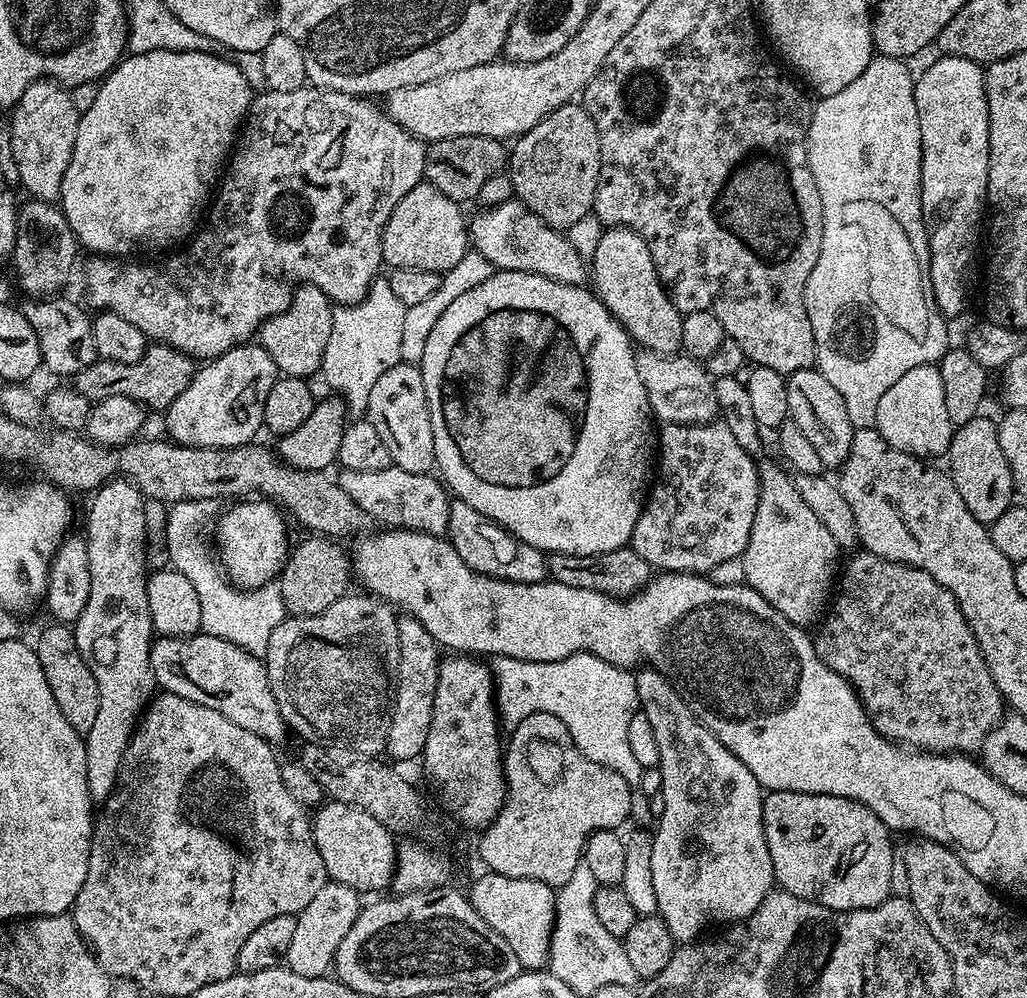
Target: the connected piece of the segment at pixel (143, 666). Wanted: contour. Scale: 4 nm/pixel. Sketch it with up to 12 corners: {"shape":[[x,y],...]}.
{"shape":[[146,498],[88,504],[90,598],[74,625],[98,682],[84,737],[93,805],[116,791],[157,687]]}

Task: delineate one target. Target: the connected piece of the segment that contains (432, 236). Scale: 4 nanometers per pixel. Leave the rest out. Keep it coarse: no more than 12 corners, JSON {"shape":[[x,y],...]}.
{"shape":[[421,182],[382,234],[389,269],[445,273],[470,251],[457,201]]}

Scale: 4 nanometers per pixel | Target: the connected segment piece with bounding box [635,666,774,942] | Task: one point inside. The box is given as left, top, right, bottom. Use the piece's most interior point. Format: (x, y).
(710, 864)

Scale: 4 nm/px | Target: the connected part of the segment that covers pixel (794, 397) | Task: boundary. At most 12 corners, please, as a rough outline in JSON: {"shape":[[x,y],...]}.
{"shape":[[815,366],[786,379],[791,423],[825,469],[843,468],[854,425]]}

